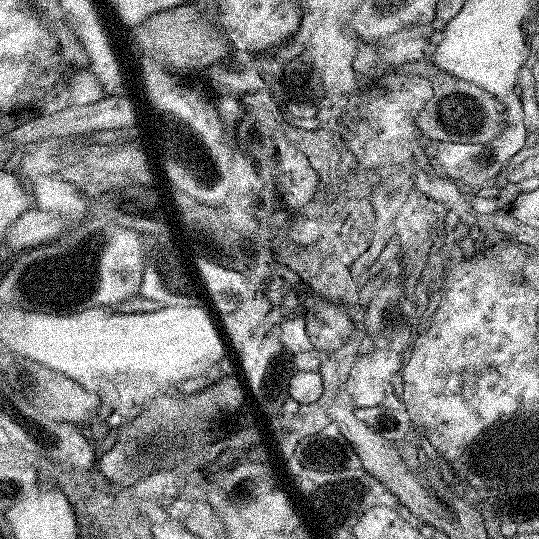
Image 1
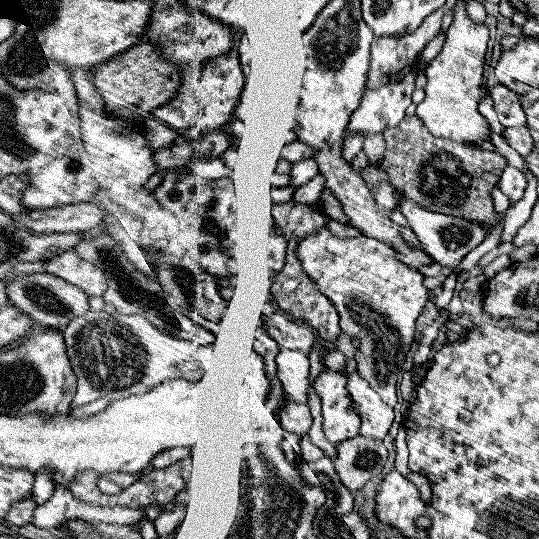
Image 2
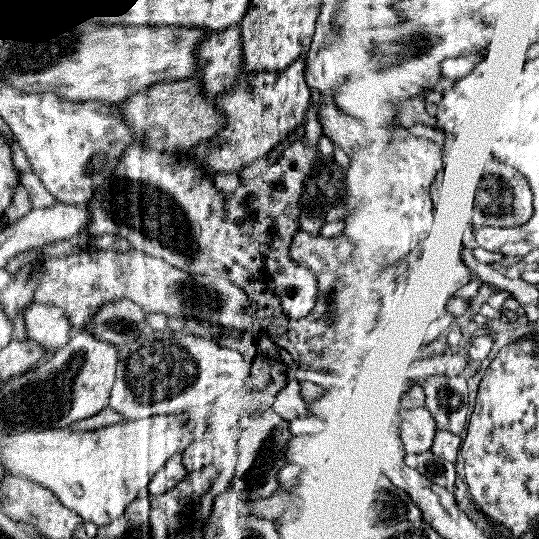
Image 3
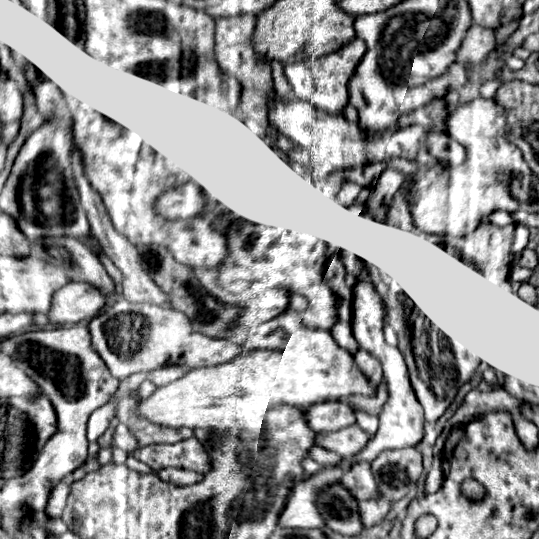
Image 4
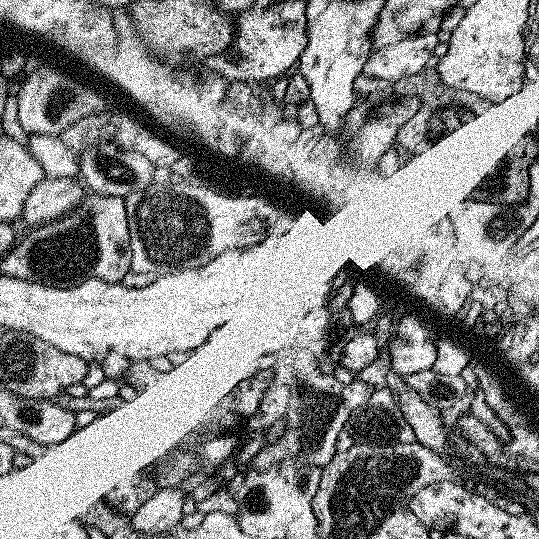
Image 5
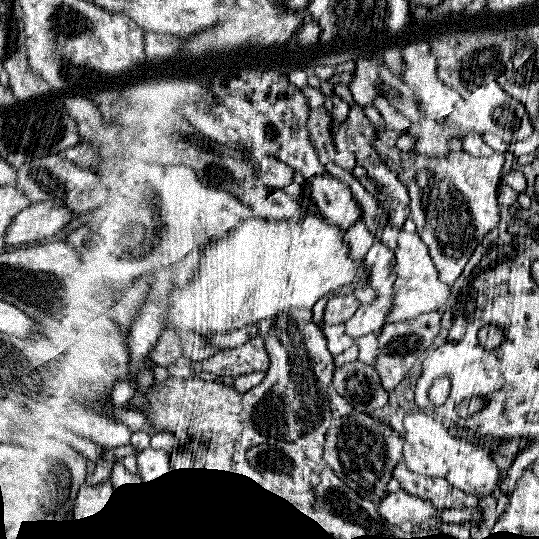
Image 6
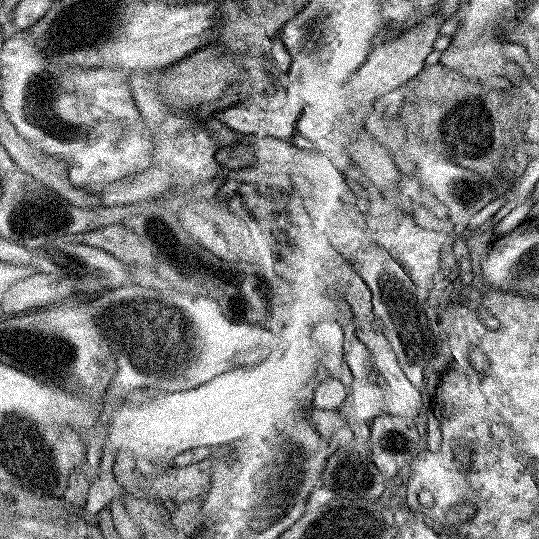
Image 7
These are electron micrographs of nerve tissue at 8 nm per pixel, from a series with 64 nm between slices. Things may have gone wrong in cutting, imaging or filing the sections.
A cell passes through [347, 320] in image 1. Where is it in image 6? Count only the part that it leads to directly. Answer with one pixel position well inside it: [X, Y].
[336, 202]

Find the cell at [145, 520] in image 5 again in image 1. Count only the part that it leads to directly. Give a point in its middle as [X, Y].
[160, 483]

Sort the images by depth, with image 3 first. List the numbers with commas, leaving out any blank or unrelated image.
3, 1, 5, 2, 7, 6, 4

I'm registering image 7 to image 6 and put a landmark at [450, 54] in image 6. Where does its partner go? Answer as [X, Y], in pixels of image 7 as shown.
[434, 110]

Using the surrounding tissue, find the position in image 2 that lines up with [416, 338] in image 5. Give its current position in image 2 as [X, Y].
[343, 405]

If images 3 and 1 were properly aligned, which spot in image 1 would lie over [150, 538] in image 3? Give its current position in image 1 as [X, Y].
[185, 438]

